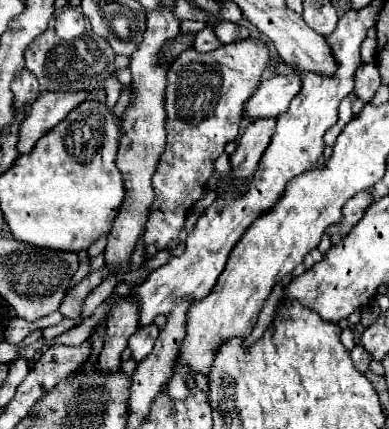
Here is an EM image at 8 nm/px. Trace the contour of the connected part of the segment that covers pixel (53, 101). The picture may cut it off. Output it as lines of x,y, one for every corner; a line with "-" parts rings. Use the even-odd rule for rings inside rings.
46,91
32,103
32,109
28,117
24,119
20,127
20,139
18,139
18,151
20,155
26,155
32,151
36,141
46,135
54,125
58,125
66,115
90,99
88,91

